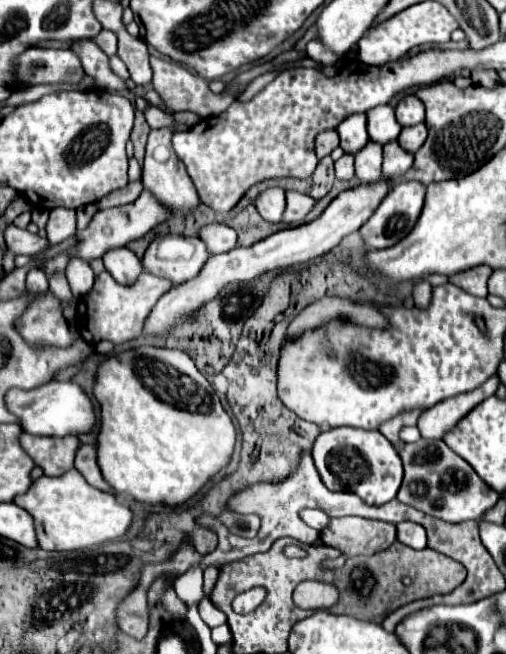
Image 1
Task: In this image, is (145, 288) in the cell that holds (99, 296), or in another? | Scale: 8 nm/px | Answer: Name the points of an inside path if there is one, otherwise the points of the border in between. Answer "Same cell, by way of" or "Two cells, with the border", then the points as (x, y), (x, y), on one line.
Same cell, by way of (112, 294)

